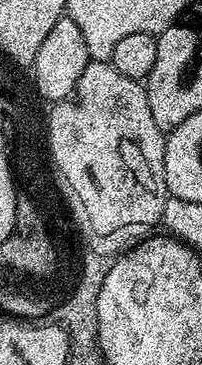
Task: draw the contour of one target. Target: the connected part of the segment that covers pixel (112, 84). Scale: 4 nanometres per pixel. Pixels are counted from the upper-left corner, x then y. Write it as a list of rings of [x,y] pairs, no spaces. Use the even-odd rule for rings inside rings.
[[[89,60],[86,71],[82,71],[82,79],[78,79],[76,89],[72,92],[72,96],[67,101],[57,101],[51,106],[52,114],[46,117],[49,125],[50,147],[48,151],[52,153],[52,164],[56,166],[62,177],[65,177],[72,186],[76,186],[77,193],[84,198],[84,203],[87,206],[87,215],[91,218],[92,224],[99,229],[100,234],[109,234],[110,231],[115,231],[121,228],[122,225],[137,222],[144,224],[147,227],[154,226],[156,221],[159,222],[164,216],[164,205],[168,202],[168,188],[166,187],[166,179],[164,178],[164,138],[165,134],[158,127],[158,123],[154,123],[154,115],[150,115],[150,103],[148,102],[148,90],[143,84],[134,79],[126,79],[126,75],[121,75],[120,72],[114,71],[111,60],[94,61]],[[126,165],[128,173],[124,173],[122,177],[126,177],[126,183],[120,183],[120,167]]]

